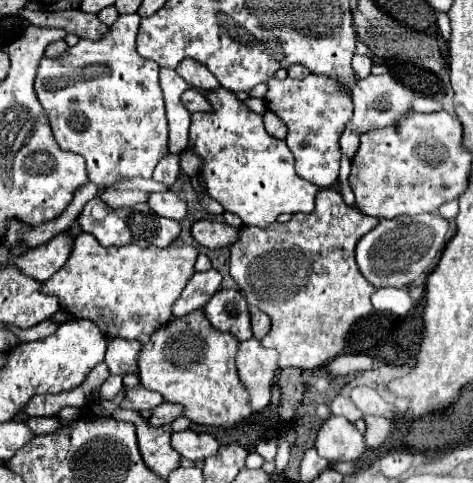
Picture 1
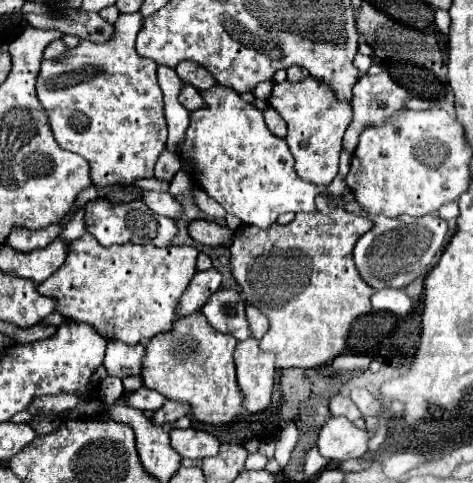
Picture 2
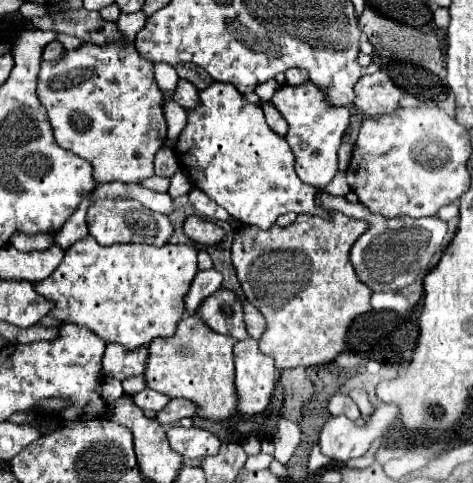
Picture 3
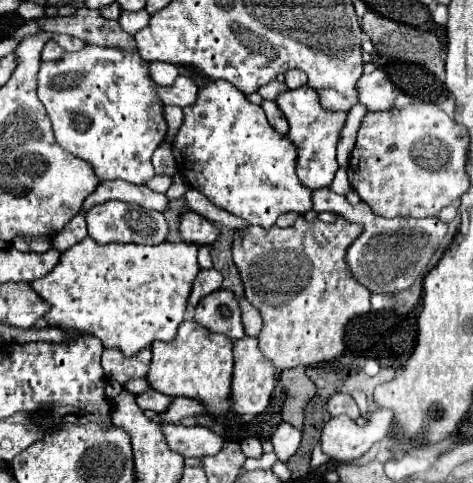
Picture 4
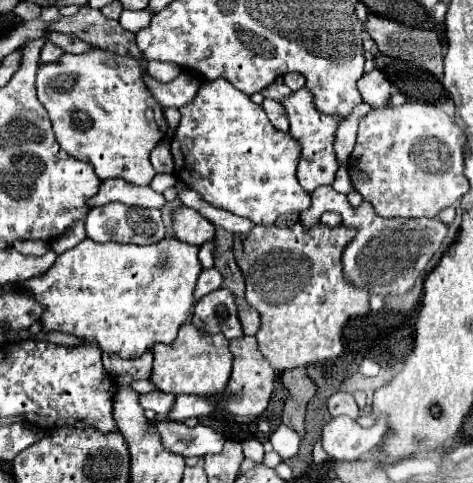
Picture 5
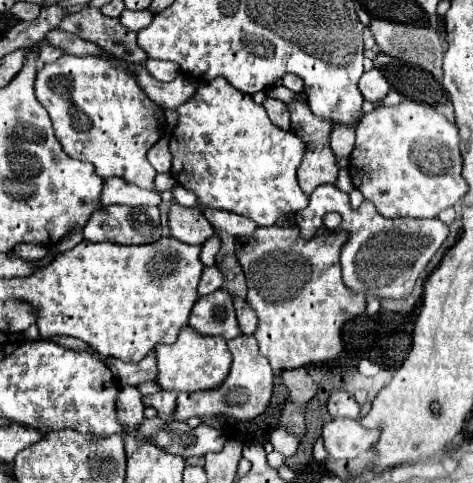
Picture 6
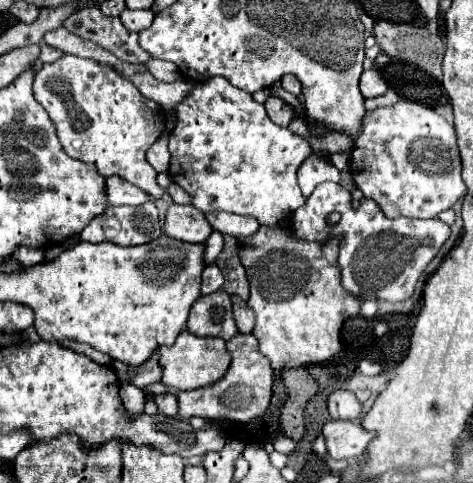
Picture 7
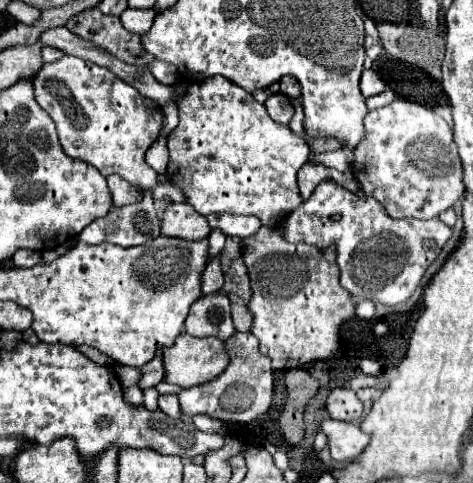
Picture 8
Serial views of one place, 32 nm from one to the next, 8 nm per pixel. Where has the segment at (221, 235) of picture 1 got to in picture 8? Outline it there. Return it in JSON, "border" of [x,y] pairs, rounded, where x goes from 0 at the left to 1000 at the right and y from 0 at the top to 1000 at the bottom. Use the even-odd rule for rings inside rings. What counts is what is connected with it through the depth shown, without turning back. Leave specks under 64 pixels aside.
{"border":[[[364,418],[347,435],[338,480],[342,489],[385,493],[385,497],[427,497],[444,484],[444,468],[431,447],[423,447],[402,422],[393,418]]]}

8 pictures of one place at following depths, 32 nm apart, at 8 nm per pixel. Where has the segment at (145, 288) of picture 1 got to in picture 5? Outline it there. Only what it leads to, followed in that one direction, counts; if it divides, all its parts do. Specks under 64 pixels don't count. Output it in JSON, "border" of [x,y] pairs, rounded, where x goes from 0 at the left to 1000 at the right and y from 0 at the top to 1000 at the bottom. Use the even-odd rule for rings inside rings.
{"border":[[[347,493],[338,497],[334,505],[317,505],[317,509],[283,509],[283,505],[203,505],[195,497],[173,497],[165,509],[140,518],[135,526],[123,526],[118,534],[118,547],[110,547],[110,555],[101,555],[101,563],[68,576],[68,580],[51,580],[51,584],[34,584],[34,605],[47,605],[47,609],[59,609],[68,613],[80,629],[89,629],[93,646],[85,654],[85,671],[89,671],[89,687],[101,692],[101,687],[135,687],[135,692],[152,692],[169,704],[182,704],[182,708],[199,708],[211,716],[211,725],[220,733],[249,733],[254,741],[262,745],[275,745],[275,741],[296,741],[304,729],[321,725],[321,716],[330,708],[347,708],[347,712],[359,712],[372,704],[372,692],[381,683],[385,671],[397,667],[397,650],[410,634],[410,600],[414,600],[414,580],[427,563],[427,547],[419,538],[419,509],[406,509],[406,505],[393,505],[393,501],[381,501],[372,493]]]}

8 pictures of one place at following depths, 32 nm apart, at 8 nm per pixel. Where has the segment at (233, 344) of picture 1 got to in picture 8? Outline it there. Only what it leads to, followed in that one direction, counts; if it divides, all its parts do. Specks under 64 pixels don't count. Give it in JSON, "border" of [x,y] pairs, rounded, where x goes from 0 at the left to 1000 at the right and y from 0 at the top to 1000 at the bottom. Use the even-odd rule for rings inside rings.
{"border":[[[381,692],[368,716],[342,725],[347,762],[351,762],[351,791],[376,795],[381,803],[402,803],[427,791],[440,791],[474,770],[482,758],[482,733],[474,725],[474,708],[461,700],[410,700],[397,692]]]}

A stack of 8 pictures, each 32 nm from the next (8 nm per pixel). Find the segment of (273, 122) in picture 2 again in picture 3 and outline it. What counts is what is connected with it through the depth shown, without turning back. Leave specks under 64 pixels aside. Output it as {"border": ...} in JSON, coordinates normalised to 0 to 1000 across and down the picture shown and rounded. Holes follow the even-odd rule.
{"border":[[[554,211],[554,228],[558,228],[558,236],[562,236],[567,261],[571,261],[584,277],[600,282],[600,277],[609,273],[609,253],[592,240],[592,232],[584,232],[579,215],[575,215],[575,211]]]}

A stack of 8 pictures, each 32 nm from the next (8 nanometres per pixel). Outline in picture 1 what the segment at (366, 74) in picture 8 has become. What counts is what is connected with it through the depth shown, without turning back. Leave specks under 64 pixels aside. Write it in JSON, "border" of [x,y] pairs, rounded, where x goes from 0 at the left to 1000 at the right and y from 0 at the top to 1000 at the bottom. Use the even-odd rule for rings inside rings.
{"border":[[[803,153],[803,157],[778,157],[765,161],[748,174],[744,182],[744,211],[748,211],[748,240],[736,253],[723,286],[719,286],[719,302],[723,302],[723,319],[732,319],[736,327],[744,327],[757,311],[761,298],[761,277],[778,273],[786,265],[812,265],[825,257],[837,257],[837,248],[846,248],[846,240],[863,236],[867,211],[879,203],[879,190],[871,190],[867,182],[858,182],[854,174],[846,174],[841,166],[833,166],[825,153]]]}

